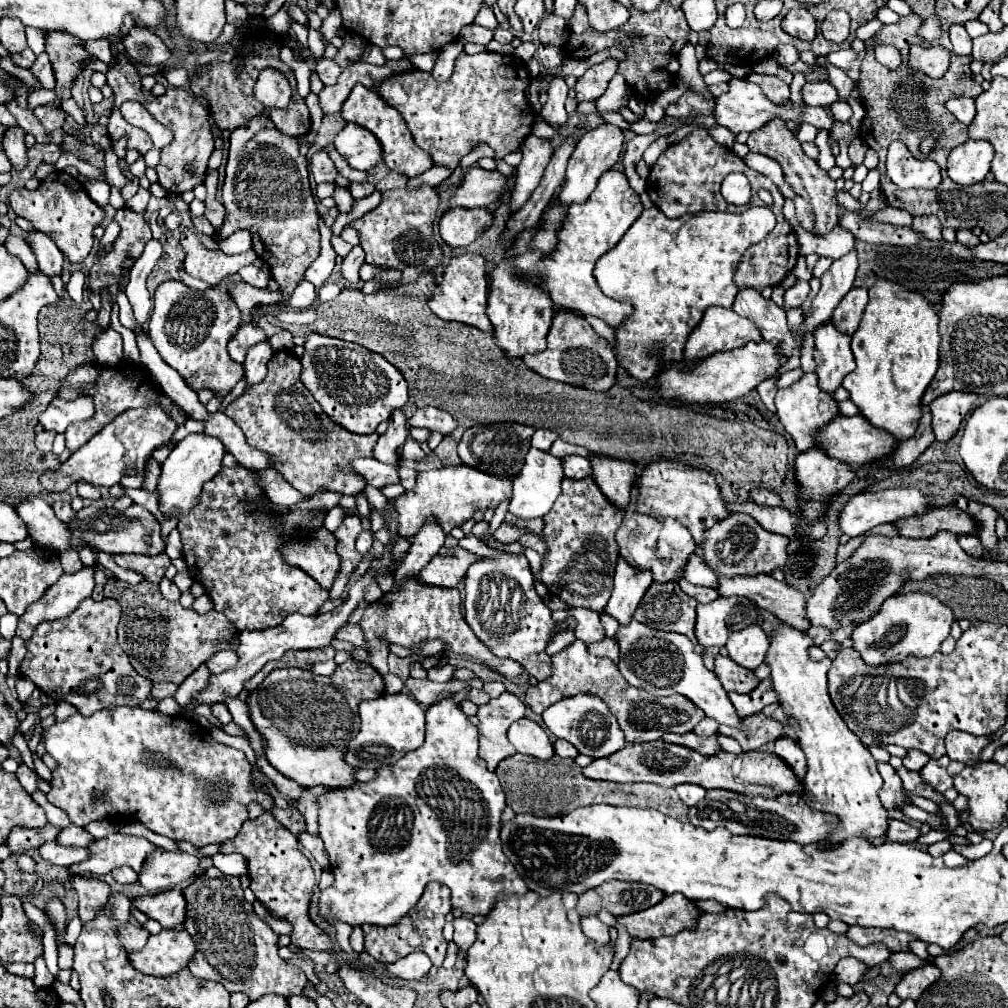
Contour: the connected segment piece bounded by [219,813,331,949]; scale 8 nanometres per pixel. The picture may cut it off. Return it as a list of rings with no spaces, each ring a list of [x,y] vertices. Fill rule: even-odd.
[[[263,813],[257,819],[247,819],[239,835],[231,841],[225,841],[219,851],[239,853],[247,859],[251,891],[273,917],[285,919],[293,925],[293,931],[289,935],[293,945],[301,949],[331,949],[329,937],[321,929],[317,929],[307,915],[315,885],[313,867],[309,859],[299,851],[297,837],[289,829],[285,829],[271,813]]]

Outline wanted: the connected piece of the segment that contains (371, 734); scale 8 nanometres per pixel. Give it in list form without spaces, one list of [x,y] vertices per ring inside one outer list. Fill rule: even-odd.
[[[383,693],[373,701],[363,701],[359,705],[361,729],[355,739],[349,741],[345,761],[357,769],[379,769],[399,761],[405,753],[415,751],[425,741],[425,711],[409,695]]]

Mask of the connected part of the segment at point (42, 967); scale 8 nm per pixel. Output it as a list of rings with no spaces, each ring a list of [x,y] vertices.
[[[37,957],[34,962],[34,983],[37,987],[50,987],[54,982],[53,975],[49,972],[43,957]]]

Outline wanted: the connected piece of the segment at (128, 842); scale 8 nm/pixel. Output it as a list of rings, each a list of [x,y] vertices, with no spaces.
[[[113,833],[89,845],[89,851],[91,857],[75,867],[69,867],[69,873],[97,877],[97,875],[111,873],[115,867],[121,865],[129,865],[133,871],[141,873],[145,859],[153,851],[157,851],[157,847],[143,837]]]

